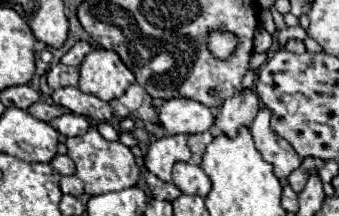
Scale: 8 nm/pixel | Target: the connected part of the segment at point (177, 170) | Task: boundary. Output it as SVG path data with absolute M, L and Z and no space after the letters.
M188 162L174 164L172 178L174 178L174 184L182 190L182 194L196 194L204 198L212 188L210 178L204 174L204 170Z

